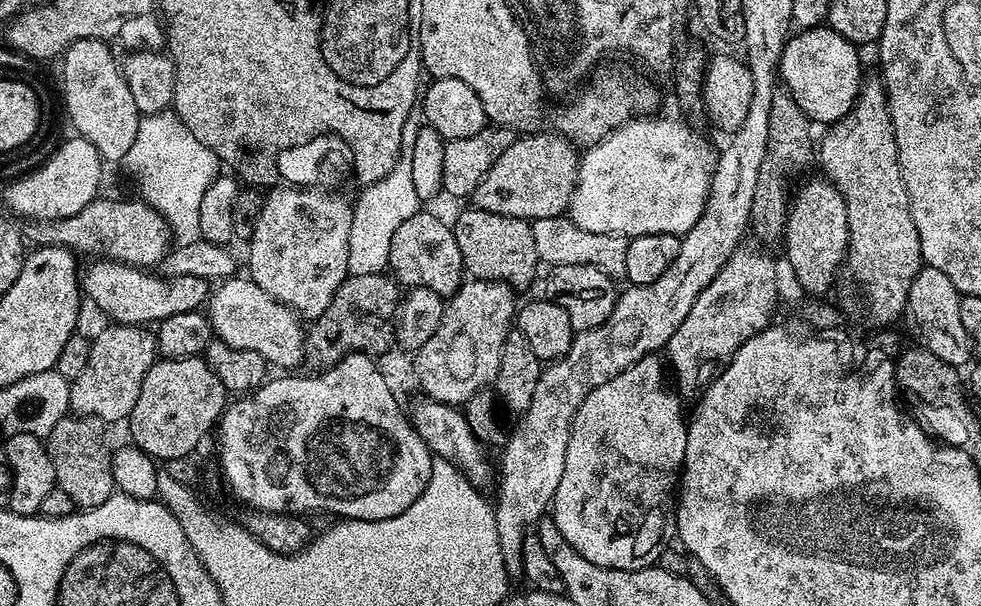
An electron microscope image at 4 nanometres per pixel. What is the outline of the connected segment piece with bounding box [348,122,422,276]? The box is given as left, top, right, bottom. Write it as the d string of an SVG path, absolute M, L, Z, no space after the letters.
M409 122L402 130L402 140L400 146L400 156L396 159L396 165L386 178L378 182L367 185L363 189L357 200L352 204L352 221L350 222L350 242L348 243L348 275L357 276L358 274L378 274L388 268L390 258L390 241L394 239L394 230L406 222L415 212L421 211L422 201L418 198L418 190L414 190L413 175L411 174L411 150L415 140L417 125Z

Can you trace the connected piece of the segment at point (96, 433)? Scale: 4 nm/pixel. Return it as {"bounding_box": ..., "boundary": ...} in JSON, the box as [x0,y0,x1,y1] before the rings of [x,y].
{"bounding_box":[46,416,116,510],"boundary":[[[76,416],[62,419],[46,437],[50,462],[54,462],[56,486],[65,491],[80,510],[102,506],[102,502],[114,495],[116,484],[111,472],[113,449],[108,448],[104,428],[105,421],[96,416]]]}

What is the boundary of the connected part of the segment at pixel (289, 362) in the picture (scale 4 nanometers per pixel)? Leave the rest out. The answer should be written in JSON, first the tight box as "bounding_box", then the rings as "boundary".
{"bounding_box":[206,276,305,370],"boundary":[[[231,276],[227,280],[221,281],[213,289],[210,299],[207,301],[206,315],[212,323],[213,335],[236,350],[251,350],[262,354],[264,360],[275,367],[277,365],[280,370],[297,369],[294,367],[300,366],[304,359],[305,329],[303,321],[292,309],[266,294],[251,278],[246,276],[244,278],[238,277]]]}

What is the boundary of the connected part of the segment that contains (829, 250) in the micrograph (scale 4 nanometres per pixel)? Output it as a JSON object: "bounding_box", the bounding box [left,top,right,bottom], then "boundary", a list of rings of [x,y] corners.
{"bounding_box":[782,179,848,298],"boundary":[[[819,179],[806,181],[797,192],[795,189],[782,237],[792,276],[800,283],[801,290],[809,292],[812,298],[823,297],[823,292],[833,287],[848,254],[848,215],[844,195],[831,180]]]}

